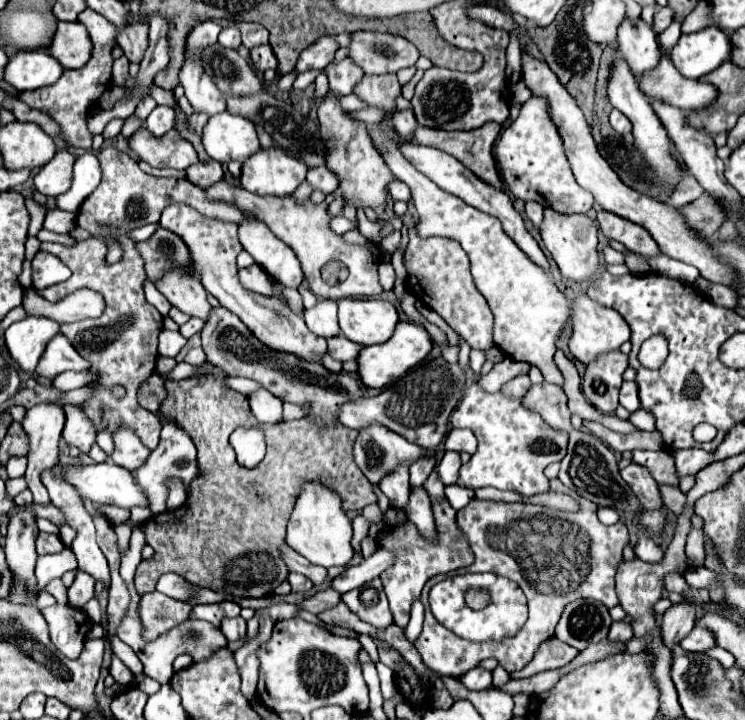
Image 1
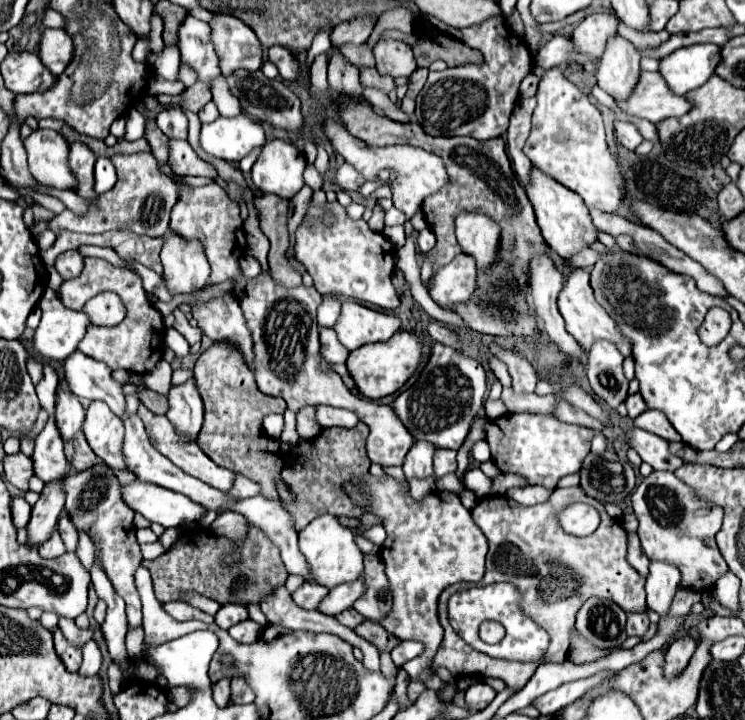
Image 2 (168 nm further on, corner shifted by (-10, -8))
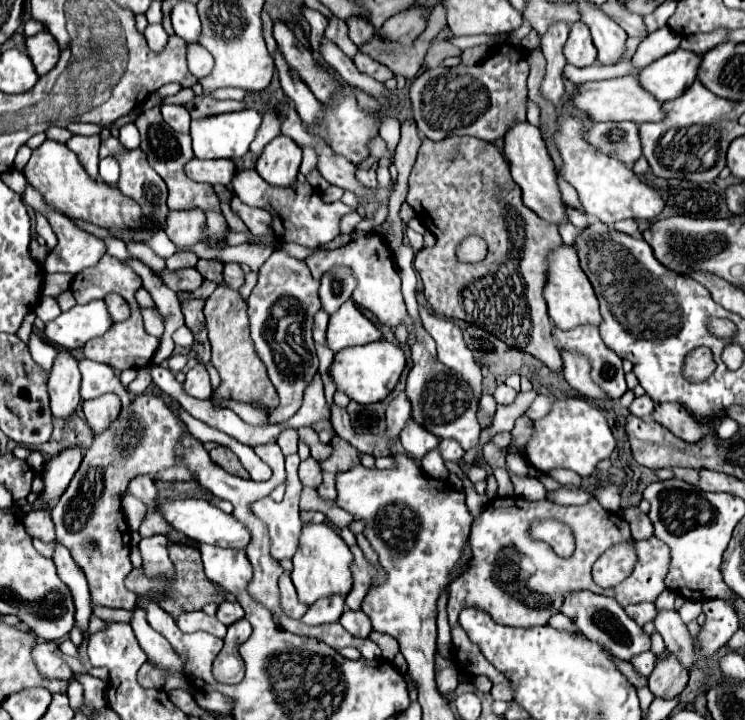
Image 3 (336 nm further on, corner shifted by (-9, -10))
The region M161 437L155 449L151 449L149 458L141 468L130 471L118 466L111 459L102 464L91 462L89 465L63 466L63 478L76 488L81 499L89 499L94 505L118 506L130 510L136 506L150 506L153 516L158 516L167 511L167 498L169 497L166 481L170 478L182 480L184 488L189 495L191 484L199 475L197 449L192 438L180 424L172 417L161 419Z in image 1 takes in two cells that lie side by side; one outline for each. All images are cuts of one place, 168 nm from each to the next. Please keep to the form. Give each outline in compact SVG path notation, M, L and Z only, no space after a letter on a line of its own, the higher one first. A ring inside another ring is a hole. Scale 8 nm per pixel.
M163 417L161 423L161 437L158 446L151 449L149 458L141 465L141 468L133 471L133 476L136 477L138 485L148 495L153 516L158 516L167 511L167 498L169 497L167 480L170 480L170 478L182 480L182 484L184 484L183 486L189 495L192 481L199 475L197 449L192 438L184 429L181 429L180 424L177 424L172 417Z
M107 459L102 464L91 462L89 465L63 466L63 478L76 488L81 499L89 499L94 505L118 506L130 510L136 506L150 506L148 495L141 486L138 485L133 471L118 466L111 459Z

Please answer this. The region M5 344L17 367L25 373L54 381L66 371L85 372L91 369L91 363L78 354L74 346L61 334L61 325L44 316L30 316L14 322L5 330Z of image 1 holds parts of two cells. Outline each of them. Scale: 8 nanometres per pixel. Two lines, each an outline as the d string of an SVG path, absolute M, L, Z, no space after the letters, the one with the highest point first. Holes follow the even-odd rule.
M30 316L5 330L5 344L17 367L34 374L48 341L61 334L61 325L44 316Z
M63 334L48 341L43 357L38 361L34 376L54 381L59 374L66 371L85 372L91 369L91 363L78 354L74 346Z

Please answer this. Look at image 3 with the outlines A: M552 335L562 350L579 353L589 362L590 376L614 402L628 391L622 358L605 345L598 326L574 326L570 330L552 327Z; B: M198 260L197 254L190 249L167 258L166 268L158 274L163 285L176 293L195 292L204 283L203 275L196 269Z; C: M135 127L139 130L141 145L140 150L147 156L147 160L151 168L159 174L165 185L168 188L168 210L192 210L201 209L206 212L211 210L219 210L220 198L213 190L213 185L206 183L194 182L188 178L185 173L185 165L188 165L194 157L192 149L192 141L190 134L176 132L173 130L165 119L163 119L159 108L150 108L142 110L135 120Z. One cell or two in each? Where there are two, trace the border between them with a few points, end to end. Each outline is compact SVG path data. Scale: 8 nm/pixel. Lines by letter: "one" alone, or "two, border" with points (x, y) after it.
A: one
B: two, border (195, 267), (183, 266), (174, 270), (166, 268)
C: one

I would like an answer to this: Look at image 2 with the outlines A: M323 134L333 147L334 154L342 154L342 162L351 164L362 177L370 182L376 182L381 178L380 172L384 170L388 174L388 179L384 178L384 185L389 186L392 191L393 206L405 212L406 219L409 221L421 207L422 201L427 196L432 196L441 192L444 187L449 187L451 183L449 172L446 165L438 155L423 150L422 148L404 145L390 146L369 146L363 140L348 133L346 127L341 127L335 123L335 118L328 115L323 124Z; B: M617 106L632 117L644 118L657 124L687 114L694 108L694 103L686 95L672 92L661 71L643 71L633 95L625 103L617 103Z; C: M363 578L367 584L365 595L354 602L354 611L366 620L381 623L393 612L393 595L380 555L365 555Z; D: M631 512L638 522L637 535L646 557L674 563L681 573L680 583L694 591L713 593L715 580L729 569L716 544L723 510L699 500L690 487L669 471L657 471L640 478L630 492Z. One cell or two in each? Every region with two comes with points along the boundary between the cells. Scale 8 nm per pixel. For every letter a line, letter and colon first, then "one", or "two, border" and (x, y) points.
A: one
B: one
C: one
D: one

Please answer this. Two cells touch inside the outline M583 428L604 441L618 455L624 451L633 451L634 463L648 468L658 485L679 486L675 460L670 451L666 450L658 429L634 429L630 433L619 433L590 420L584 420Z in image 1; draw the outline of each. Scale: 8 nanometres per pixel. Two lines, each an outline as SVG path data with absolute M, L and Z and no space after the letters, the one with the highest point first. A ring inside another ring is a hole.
M584 420L583 428L604 441L618 455L621 452L636 451L636 449L646 449L646 451L666 449L665 442L658 429L653 431L634 429L630 433L619 433L590 420Z
M636 449L633 451L634 463L645 466L650 471L658 485L679 486L679 476L675 460L670 451L663 449L660 451L646 451L646 449Z

